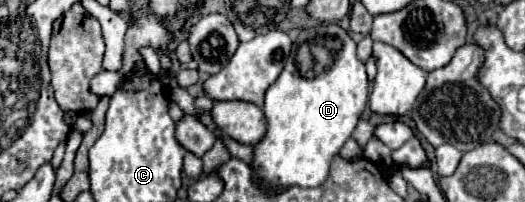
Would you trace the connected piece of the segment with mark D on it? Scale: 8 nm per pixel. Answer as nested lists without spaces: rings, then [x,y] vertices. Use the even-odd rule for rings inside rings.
[[[320,24],[310,30],[302,30],[292,46],[292,64],[288,64],[278,80],[266,92],[264,114],[268,120],[268,132],[262,142],[254,146],[254,172],[264,186],[320,186],[326,176],[332,158],[340,152],[346,140],[352,136],[370,94],[370,82],[364,62],[356,54],[356,42],[348,30],[338,26],[338,32],[328,32],[328,26]]]

